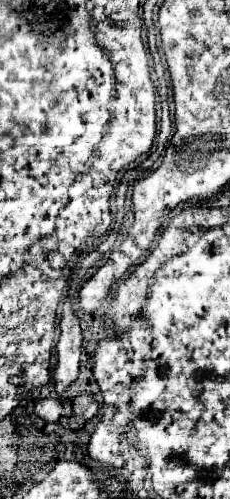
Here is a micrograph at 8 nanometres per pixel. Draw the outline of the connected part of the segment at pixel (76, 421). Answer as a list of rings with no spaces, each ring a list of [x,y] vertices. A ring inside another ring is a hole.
[[[90,393],[78,395],[78,397],[74,399],[72,409],[74,409],[72,417],[60,421],[60,425],[62,425],[64,429],[82,429],[84,423],[86,423],[90,417],[96,415],[96,403],[94,403],[94,399],[92,399]]]

